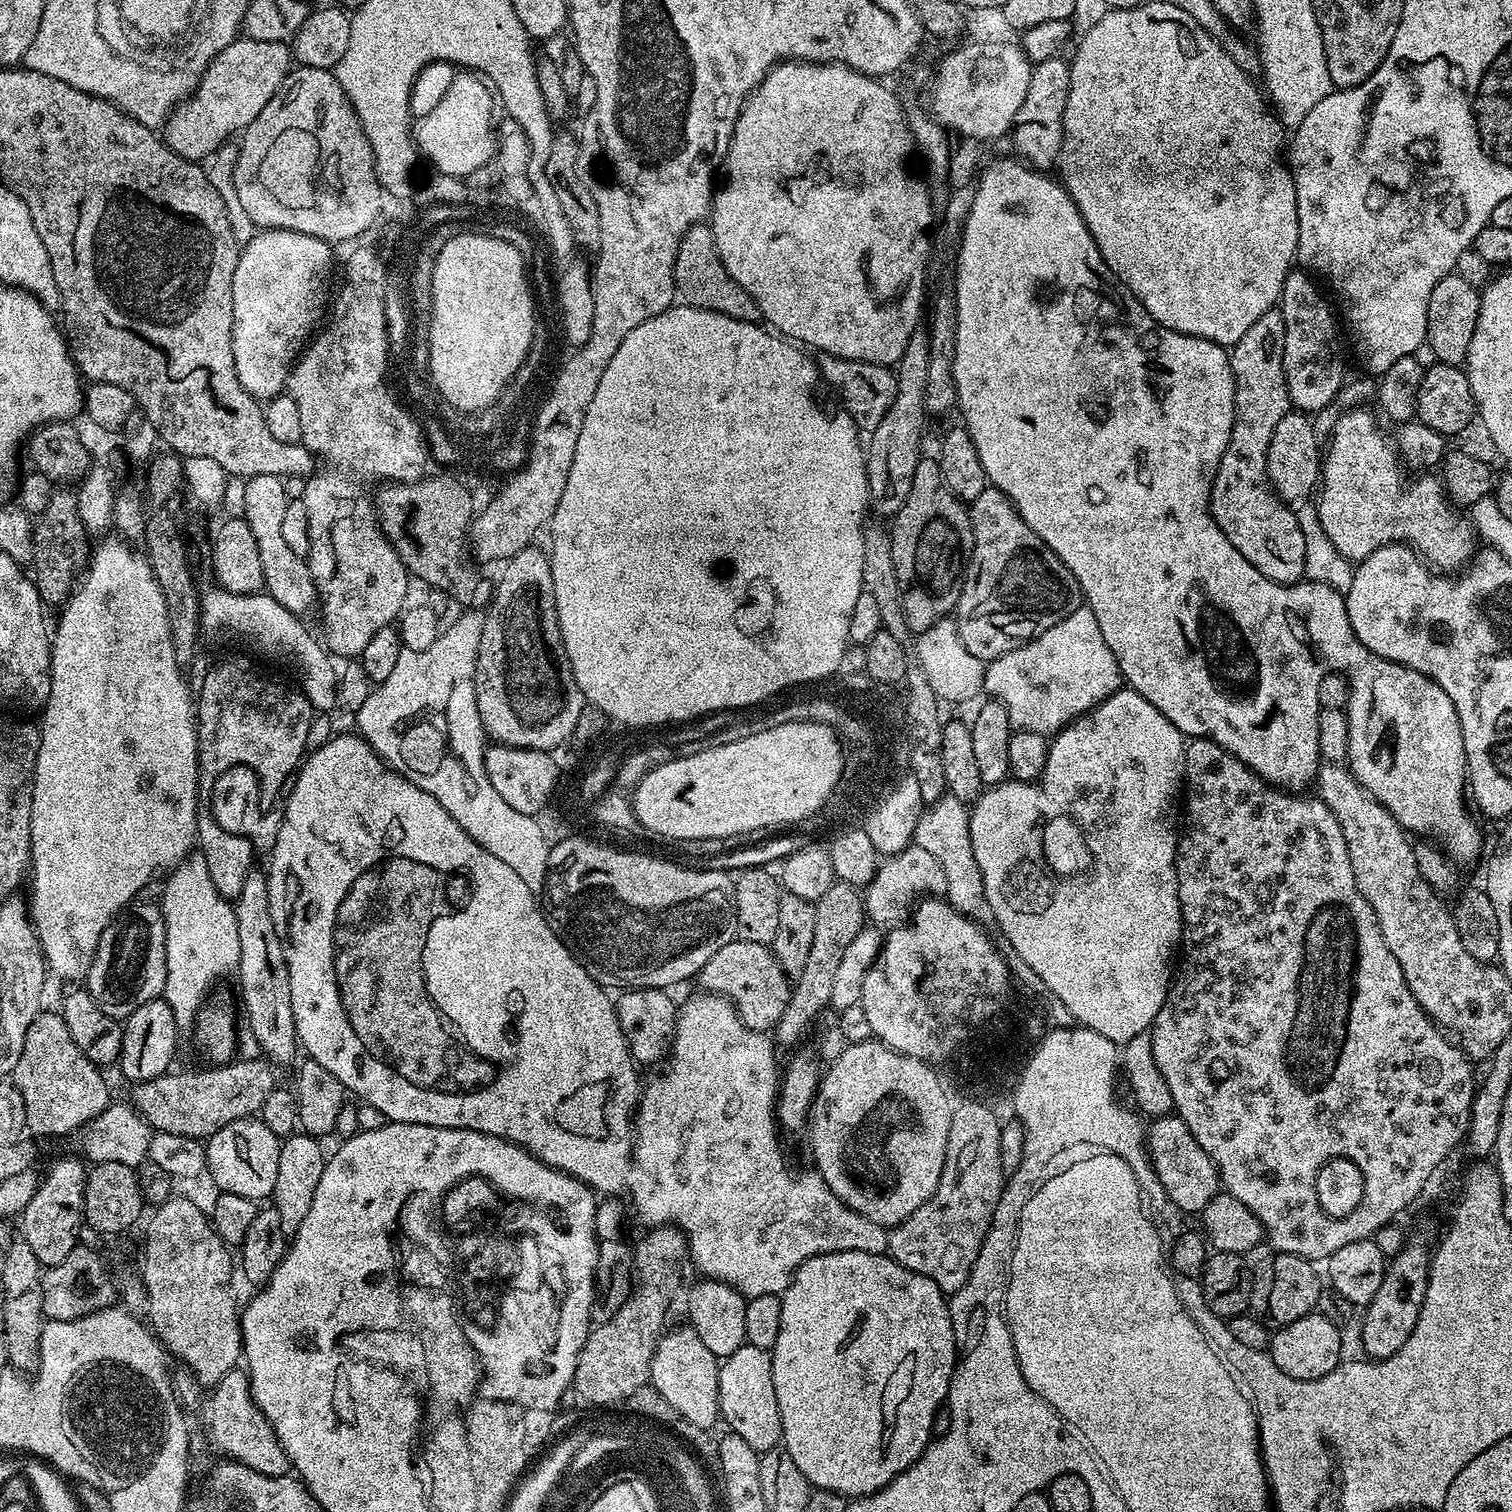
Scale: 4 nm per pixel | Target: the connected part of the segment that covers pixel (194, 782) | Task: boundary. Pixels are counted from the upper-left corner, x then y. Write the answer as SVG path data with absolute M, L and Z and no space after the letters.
M120 538L114 540L104 540L100 545L95 545L94 551L91 553L90 559L78 580L78 586L72 589L71 596L64 601L59 609L60 621L54 624L54 635L51 637L52 642L52 681L50 682L50 698L44 704L42 715L44 721L39 721L40 729L40 749L38 750L38 758L36 759L36 776L32 779L32 817L30 818L30 838L32 839L32 862L30 865L30 884L32 880L32 896L30 895L30 915L32 924L36 927L36 937L40 940L40 949L44 951L45 965L56 976L65 976L68 980L83 981L87 977L90 966L94 962L94 954L98 950L98 942L102 938L102 934L106 930L106 926L110 921L115 920L125 908L129 907L139 897L142 886L146 886L148 881L157 875L156 871L161 874L167 873L169 870L181 864L184 859L197 847L196 824L198 821L198 811L196 807L200 804L200 795L202 789L200 787L200 763L196 757L196 704L194 703L194 693L188 687L184 674L179 668L179 663L174 656L174 642L172 641L172 631L170 630L170 622L168 621L168 607L164 601L162 590L158 586L156 576L152 572L152 566L148 563L143 555L140 556L135 547L129 546Z

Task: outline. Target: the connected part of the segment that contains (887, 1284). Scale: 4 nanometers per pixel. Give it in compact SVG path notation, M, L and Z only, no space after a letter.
M827 1252L810 1258L792 1275L788 1289L780 1296L782 1326L778 1329L778 1342L771 1350L774 1370L774 1395L778 1398L778 1414L782 1418L782 1446L794 1458L798 1470L806 1474L813 1489L830 1490L845 1498L869 1496L882 1490L891 1480L898 1478L928 1448L933 1439L932 1427L936 1413L945 1407L948 1387L956 1373L958 1349L948 1309L949 1297L930 1278L914 1270L906 1270L891 1256L865 1252Z

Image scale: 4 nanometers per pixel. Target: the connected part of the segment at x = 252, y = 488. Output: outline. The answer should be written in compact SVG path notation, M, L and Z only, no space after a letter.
M262 474L251 477L245 484L248 485L244 488L242 519L250 526L254 539L258 541L264 592L271 595L275 601L280 602L286 610L292 611L296 616L307 617L307 612L311 608L313 611L317 607L318 597L314 578L310 578L307 559L294 554L294 550L290 550L290 545L286 543L282 535L282 521L290 499L285 481L278 476Z

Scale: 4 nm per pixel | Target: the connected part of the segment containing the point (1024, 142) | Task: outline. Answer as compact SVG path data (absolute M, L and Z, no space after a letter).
M1051 56L1034 65L1026 99L1022 101L1016 121L1012 123L1010 141L1016 147L1015 155L1037 170L1048 170L1051 164L1053 167L1060 159L1069 86L1070 64L1060 56Z

